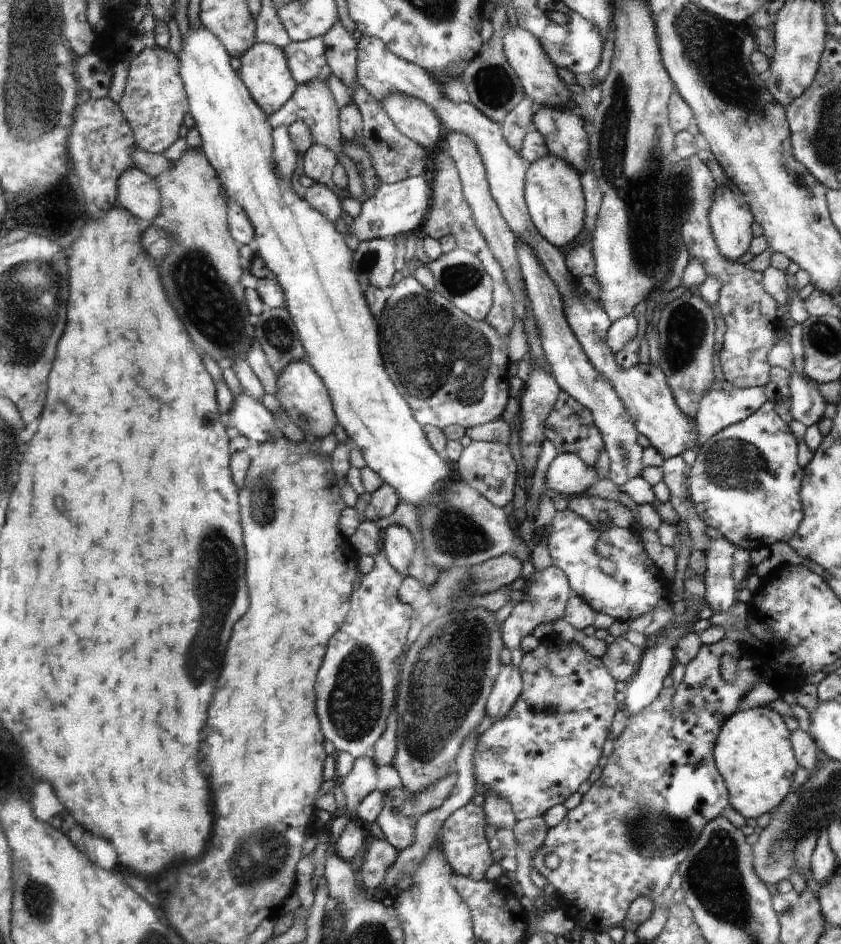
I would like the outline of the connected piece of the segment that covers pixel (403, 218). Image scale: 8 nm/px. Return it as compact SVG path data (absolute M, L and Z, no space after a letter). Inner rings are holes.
M421 176L409 177L395 183L381 183L378 190L374 192L374 196L362 203L359 217L352 219L348 234L356 236L360 242L372 240L372 238L385 239L394 238L396 234L405 235L406 232L411 232L414 228L418 228L420 220L424 218L424 214L430 208L430 184Z

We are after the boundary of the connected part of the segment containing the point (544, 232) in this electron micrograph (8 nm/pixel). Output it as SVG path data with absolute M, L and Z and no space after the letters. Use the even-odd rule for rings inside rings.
M548 154L530 164L525 181L525 203L537 231L559 249L569 246L585 228L585 196L582 196L578 170L566 160Z

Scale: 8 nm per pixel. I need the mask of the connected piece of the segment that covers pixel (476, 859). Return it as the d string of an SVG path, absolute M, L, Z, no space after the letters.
M472 801L456 809L442 824L440 850L454 875L470 878L474 882L482 882L484 872L492 864L493 857L492 849L488 848L489 840L484 836L484 828L487 828L485 809Z

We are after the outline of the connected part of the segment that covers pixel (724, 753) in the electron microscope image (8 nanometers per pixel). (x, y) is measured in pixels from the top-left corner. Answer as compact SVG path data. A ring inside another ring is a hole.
M768 705L753 709L739 709L725 719L716 742L714 756L721 775L726 781L726 788L729 788L730 806L744 818L758 818L766 812L772 813L792 790L792 778L794 778L798 764L796 764L797 758L794 758L795 752L792 752L793 746L790 746L788 736L790 732L784 726L782 716L770 710Z

